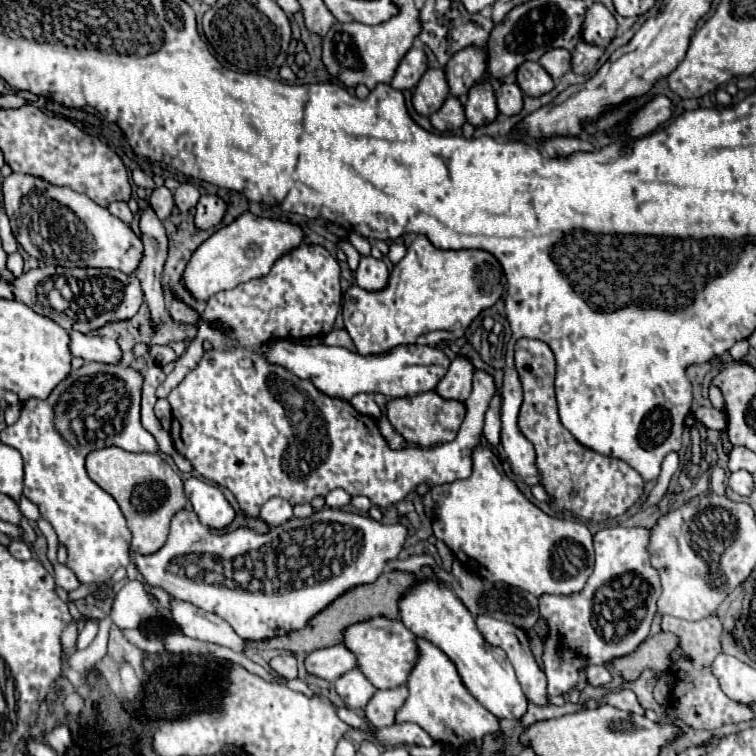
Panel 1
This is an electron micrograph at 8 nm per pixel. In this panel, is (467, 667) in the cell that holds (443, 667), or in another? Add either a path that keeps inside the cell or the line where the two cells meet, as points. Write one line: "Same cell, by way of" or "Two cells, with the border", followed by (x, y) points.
Two cells, with the border (431, 643), (440, 648), (454, 662), (458, 669), (458, 674), (462, 677), (464, 686), (468, 688), (472, 695)

